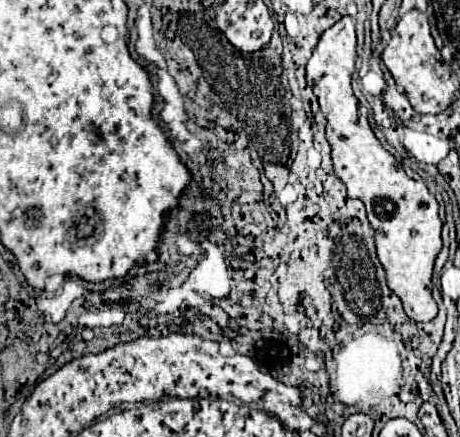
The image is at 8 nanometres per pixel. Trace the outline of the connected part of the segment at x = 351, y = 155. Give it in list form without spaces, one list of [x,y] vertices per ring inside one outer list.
[[[344,16],[320,36],[312,58],[306,64],[306,80],[312,84],[320,110],[328,120],[326,140],[332,148],[334,172],[346,184],[348,196],[364,202],[368,220],[376,230],[376,250],[380,264],[386,270],[390,290],[402,300],[408,318],[414,322],[430,322],[438,314],[438,306],[430,292],[434,260],[442,250],[442,220],[438,216],[438,202],[422,180],[406,176],[400,162],[384,150],[380,140],[374,136],[368,122],[368,110],[362,108],[350,86],[354,62],[354,20]]]

